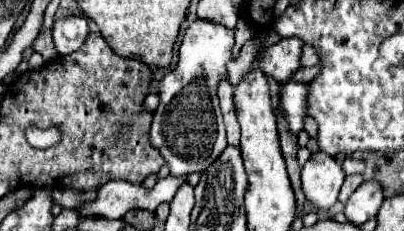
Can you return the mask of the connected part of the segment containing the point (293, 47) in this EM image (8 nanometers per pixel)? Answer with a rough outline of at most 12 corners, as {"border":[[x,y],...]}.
{"border":[[281,38],[265,50],[261,70],[285,84],[301,68],[303,42]]}

